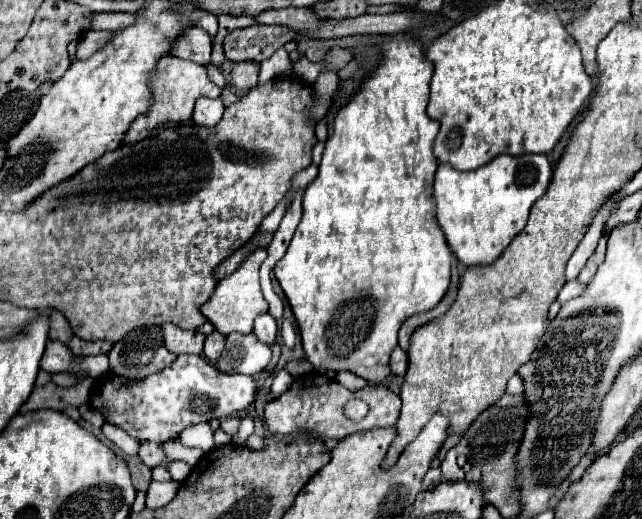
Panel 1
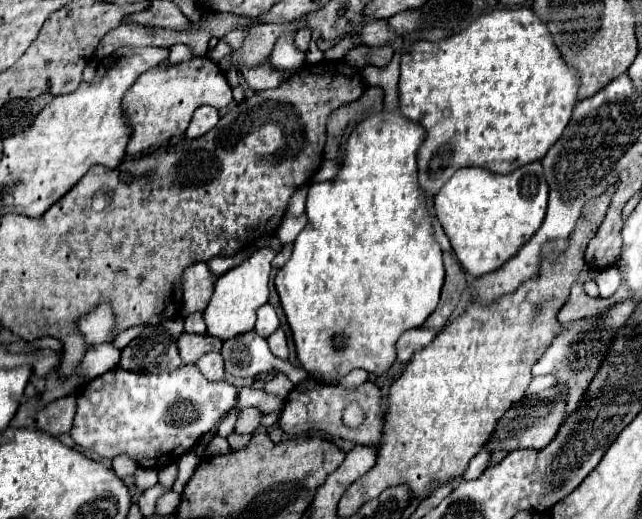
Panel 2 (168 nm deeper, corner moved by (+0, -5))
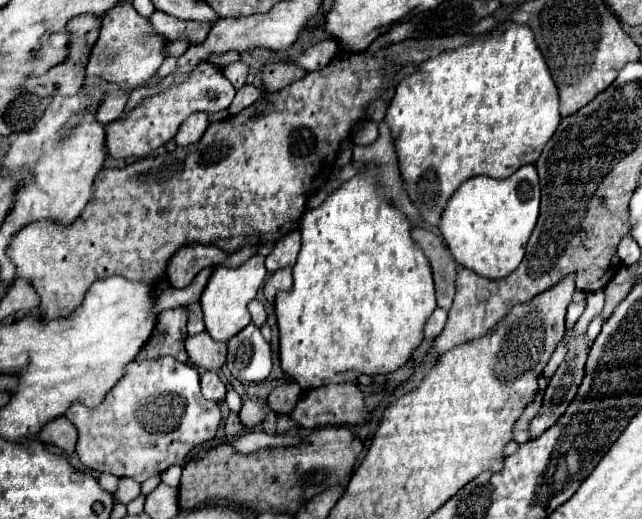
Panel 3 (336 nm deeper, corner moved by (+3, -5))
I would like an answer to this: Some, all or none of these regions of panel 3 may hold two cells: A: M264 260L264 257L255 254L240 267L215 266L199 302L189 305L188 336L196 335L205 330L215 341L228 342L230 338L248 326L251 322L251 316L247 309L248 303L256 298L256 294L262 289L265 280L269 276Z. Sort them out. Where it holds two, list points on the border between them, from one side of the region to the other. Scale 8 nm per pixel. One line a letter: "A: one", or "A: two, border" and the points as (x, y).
A: two, border (199, 302), (202, 316), (205, 329)

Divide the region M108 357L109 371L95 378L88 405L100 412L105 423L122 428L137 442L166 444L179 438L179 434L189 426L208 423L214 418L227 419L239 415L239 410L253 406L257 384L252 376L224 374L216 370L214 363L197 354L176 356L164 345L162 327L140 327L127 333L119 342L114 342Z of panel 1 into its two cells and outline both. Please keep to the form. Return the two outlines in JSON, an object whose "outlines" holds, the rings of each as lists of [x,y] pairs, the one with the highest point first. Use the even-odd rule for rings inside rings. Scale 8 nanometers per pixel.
{"outlines":[[[[140,327],[114,342],[108,357],[109,371],[128,379],[140,379],[167,368],[176,355],[164,345],[162,327]]],[[[183,354],[176,356],[167,368],[140,379],[123,378],[107,371],[94,379],[88,405],[101,413],[105,423],[122,428],[137,442],[162,445],[178,439],[193,424],[241,414],[239,410],[253,406],[256,389],[252,376],[224,374],[202,355]]]]}

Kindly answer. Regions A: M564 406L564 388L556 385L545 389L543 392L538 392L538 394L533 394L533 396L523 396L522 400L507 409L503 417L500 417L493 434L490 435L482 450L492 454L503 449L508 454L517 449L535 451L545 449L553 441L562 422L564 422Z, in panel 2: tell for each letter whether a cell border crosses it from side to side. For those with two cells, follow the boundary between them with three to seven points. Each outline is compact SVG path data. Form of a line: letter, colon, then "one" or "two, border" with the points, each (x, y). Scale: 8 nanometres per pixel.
A: one

